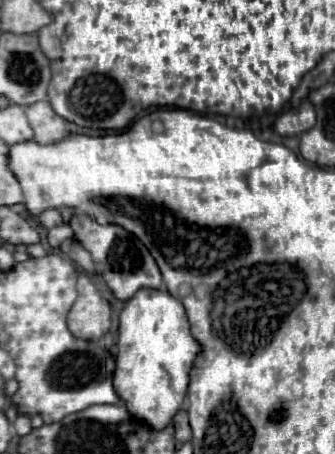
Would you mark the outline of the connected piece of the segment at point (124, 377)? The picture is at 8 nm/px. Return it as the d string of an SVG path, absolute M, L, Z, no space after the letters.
M141 288L127 300L119 316L117 348L117 372L113 376L117 394L127 402L129 412L141 416L141 420L149 420L153 428L165 428L185 400L193 360L203 350L191 334L183 304L165 290Z

